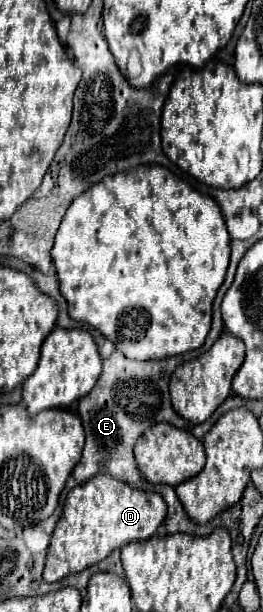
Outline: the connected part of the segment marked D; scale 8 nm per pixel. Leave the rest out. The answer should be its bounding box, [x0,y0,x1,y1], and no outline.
[44,473,166,583]

